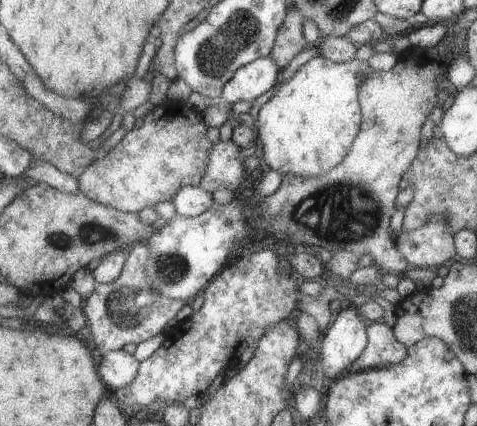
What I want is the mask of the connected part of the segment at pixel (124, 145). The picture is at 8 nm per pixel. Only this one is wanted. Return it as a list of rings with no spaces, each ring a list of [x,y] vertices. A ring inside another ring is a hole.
[[[166,103],[156,106],[149,113],[144,115],[144,123],[142,124],[142,126],[140,126],[140,128],[134,127],[132,130],[127,132],[126,136],[124,136],[124,138],[120,142],[118,142],[116,146],[113,146],[103,157],[96,159],[93,164],[83,170],[84,172],[78,178],[79,189],[90,200],[96,201],[97,203],[115,209],[119,209],[120,211],[125,213],[138,213],[140,212],[140,210],[146,207],[152,208],[156,206],[158,202],[166,202],[166,200],[172,201],[182,188],[188,185],[198,187],[203,180],[203,176],[206,174],[206,172],[208,172],[209,157],[211,156],[213,148],[212,142],[210,142],[210,140],[208,140],[208,136],[206,136],[206,130],[208,130],[208,128],[206,128],[206,125],[206,122],[202,122],[202,120],[198,120],[198,118],[190,120],[190,118],[188,118],[188,116],[184,116],[184,114],[170,113],[170,109],[168,108],[168,105]]]

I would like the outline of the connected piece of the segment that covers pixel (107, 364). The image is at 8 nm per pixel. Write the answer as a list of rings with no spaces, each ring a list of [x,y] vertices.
[[[123,350],[110,351],[105,355],[101,355],[100,377],[115,392],[127,387],[136,378],[140,363],[134,355]]]

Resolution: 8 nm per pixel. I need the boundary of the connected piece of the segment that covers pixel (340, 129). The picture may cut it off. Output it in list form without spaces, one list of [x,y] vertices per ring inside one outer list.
[[[321,55],[316,56],[298,68],[298,71],[287,81],[282,81],[278,86],[277,94],[274,95],[259,112],[259,117],[252,121],[256,130],[257,138],[256,143],[260,146],[259,156],[265,169],[278,170],[284,175],[292,174],[304,178],[314,178],[326,175],[331,168],[338,167],[347,154],[351,151],[354,139],[359,133],[362,113],[359,105],[359,90],[360,85],[374,72],[371,64],[362,59],[356,60],[355,58],[343,63],[336,63],[335,61],[328,60],[327,57]]]

